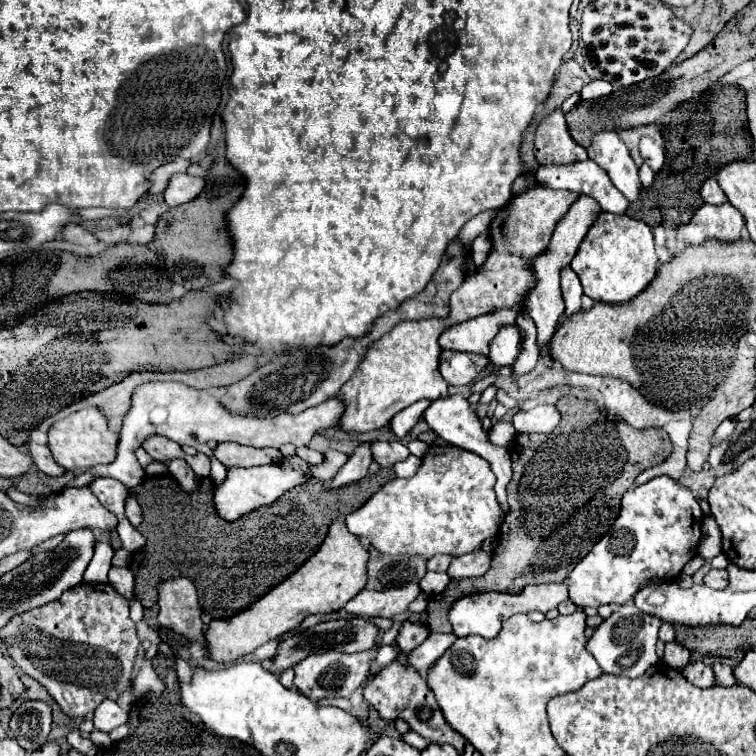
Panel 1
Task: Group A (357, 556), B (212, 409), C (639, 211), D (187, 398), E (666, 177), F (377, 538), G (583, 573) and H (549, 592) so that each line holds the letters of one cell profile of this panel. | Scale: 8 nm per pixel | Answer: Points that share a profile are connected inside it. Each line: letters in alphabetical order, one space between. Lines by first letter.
A
B D
C E
F
G
H

